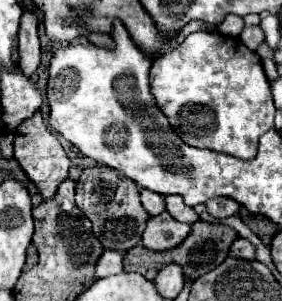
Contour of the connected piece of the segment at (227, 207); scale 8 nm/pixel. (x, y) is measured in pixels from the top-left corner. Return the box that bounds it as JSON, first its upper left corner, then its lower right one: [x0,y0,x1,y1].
[206,197,240,219]

